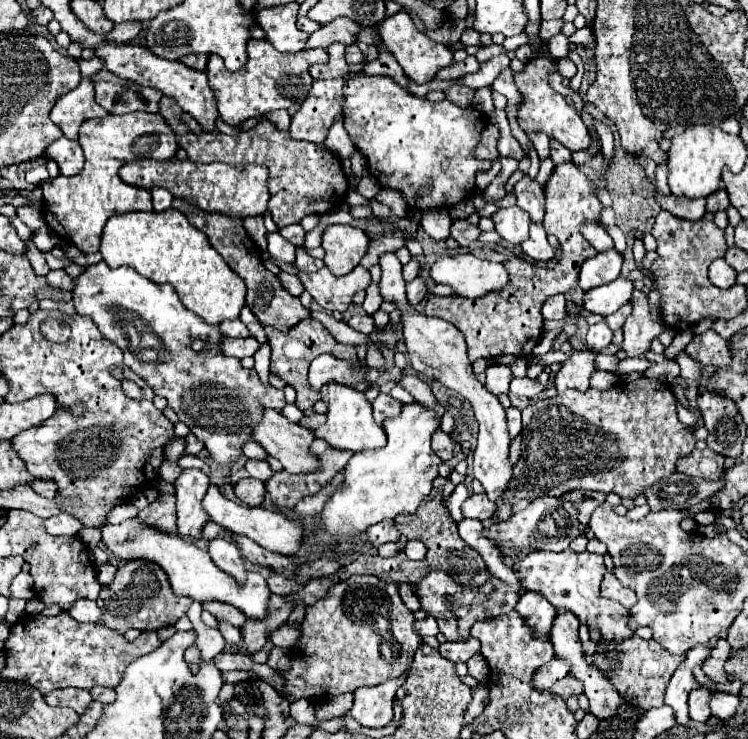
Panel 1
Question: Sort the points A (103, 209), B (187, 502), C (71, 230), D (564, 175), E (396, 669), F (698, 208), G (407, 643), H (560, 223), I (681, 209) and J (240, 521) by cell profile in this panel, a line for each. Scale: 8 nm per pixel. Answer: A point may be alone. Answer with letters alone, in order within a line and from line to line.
A C
B
D H
E G
F I
J

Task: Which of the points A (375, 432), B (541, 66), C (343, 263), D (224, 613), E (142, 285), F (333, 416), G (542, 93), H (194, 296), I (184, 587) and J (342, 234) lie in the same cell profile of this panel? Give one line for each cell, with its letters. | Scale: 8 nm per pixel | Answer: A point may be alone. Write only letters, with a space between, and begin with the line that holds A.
A F
B G
C J
D
E
H
I

